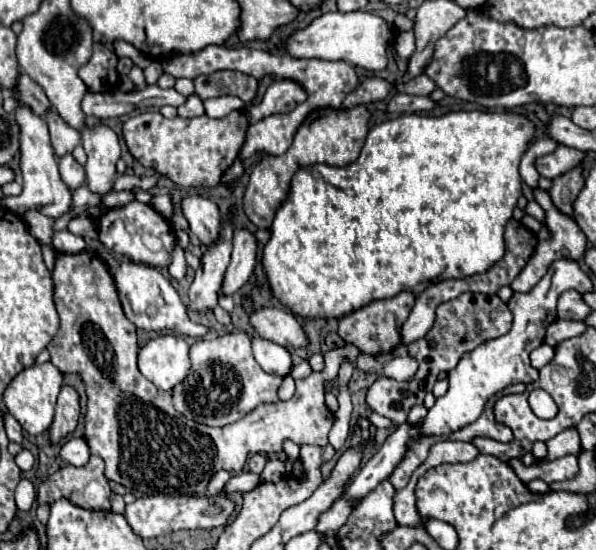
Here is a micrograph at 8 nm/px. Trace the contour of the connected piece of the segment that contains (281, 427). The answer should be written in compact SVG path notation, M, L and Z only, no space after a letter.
M82 251L82 253L76 253L76 255L64 255L64 253L56 253L56 267L54 267L54 303L56 303L56 309L58 309L58 315L60 315L60 329L56 333L56 337L50 341L48 345L48 351L50 351L50 361L62 371L62 373L80 373L84 383L86 383L86 393L88 393L88 411L86 411L86 443L90 447L90 453L92 455L98 455L104 459L106 463L106 469L104 469L104 475L108 477L108 481L114 481L114 483L120 483L124 485L128 491L134 491L134 493L144 493L144 495L156 495L156 493L166 493L166 495L204 495L204 489L210 481L210 477L214 473L218 473L220 469L226 469L230 473L240 473L248 461L248 457L256 455L256 453L262 453L262 455L278 455L284 451L284 441L294 441L298 445L328 445L328 433L334 425L334 413L330 411L325 404L324 397L324 381L328 377L336 377L338 375L338 367L344 359L344 355L354 361L356 355L360 353L354 345L346 345L344 349L334 349L334 351L328 351L324 355L326 359L326 367L324 371L320 373L310 373L306 379L298 379L296 381L296 393L290 401L276 401L276 403L264 403L264 405L258 405L252 413L248 413L244 419L232 423L232 425L226 425L226 427L208 427L208 425L200 425L196 421L190 421L186 419L182 413L178 413L172 405L172 395L170 393L164 393L162 389L156 389L138 369L136 365L136 357L138 357L138 343L136 343L136 327L132 321L128 321L128 317L124 315L122 311L122 305L120 305L120 299L118 299L118 293L116 293L116 287L114 287L114 281L106 269L106 265L100 261L100 257L94 253L94 251Z

